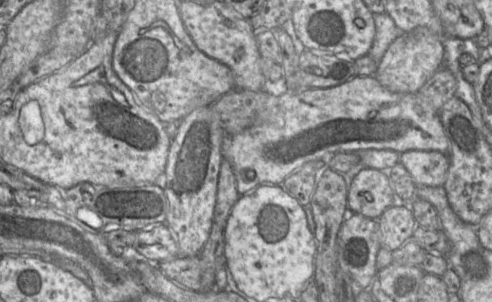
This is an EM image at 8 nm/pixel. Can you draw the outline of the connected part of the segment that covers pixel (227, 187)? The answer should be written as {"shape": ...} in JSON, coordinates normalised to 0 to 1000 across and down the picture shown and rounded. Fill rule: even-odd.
{"shape":[[[453,530],[445,566],[433,745],[459,748],[467,705],[486,652],[482,599],[472,553],[465,536]]]}

